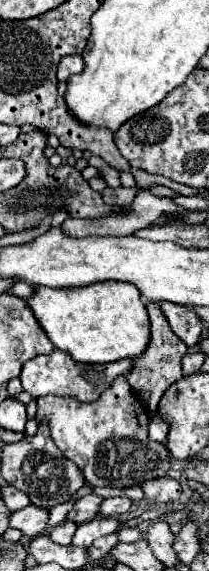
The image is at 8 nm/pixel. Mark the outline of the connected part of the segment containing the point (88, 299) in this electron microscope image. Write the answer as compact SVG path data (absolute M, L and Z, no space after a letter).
M101 281L87 287L69 287L69 289L35 287L35 295L27 299L27 303L33 309L47 337L53 341L53 345L61 351L67 351L73 357L73 361L81 361L81 363L111 363L121 359L135 361L149 345L151 329L149 329L147 307L141 301L139 289L135 289L131 283Z

